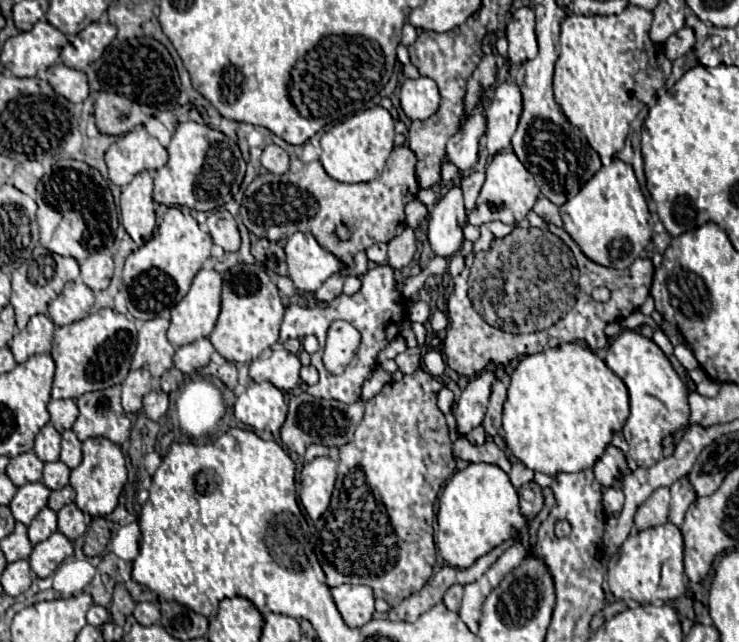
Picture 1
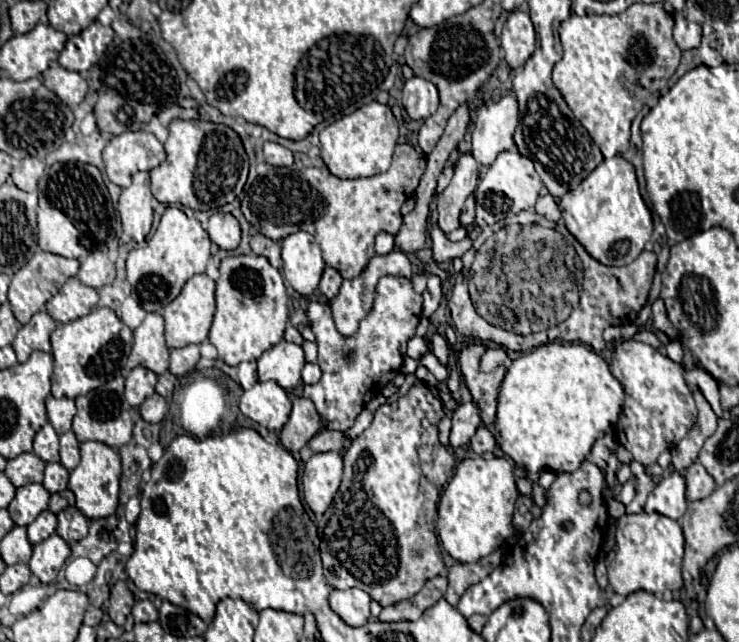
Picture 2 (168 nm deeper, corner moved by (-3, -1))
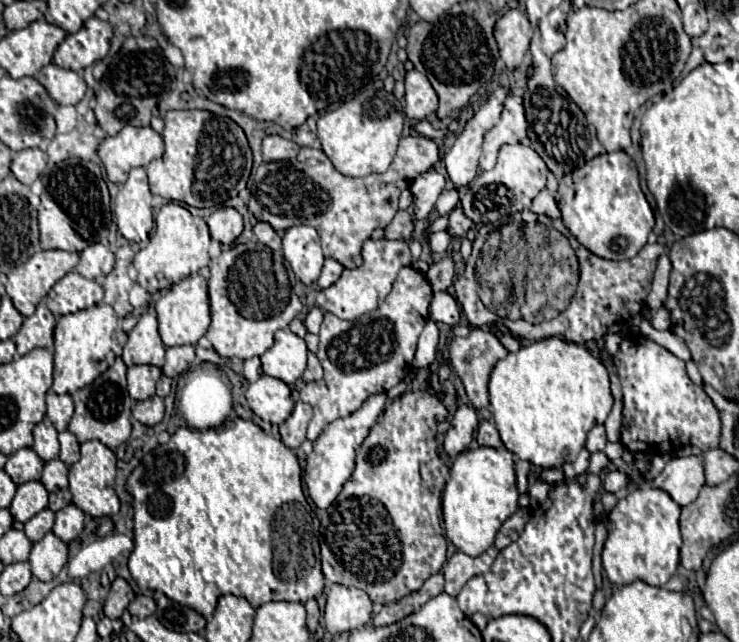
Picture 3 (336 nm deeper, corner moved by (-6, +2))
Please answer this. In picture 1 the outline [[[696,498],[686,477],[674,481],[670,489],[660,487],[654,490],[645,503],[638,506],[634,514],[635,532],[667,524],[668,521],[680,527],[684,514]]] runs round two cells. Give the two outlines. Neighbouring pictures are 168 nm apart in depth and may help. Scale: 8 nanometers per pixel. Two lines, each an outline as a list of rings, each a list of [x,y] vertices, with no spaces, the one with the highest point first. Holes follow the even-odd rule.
[[[686,477],[674,481],[674,484],[670,486],[669,492],[671,500],[669,503],[668,519],[670,523],[680,527],[684,520],[684,514],[686,514],[689,506],[696,501],[697,497]]]
[[[668,488],[654,490],[642,505],[638,506],[633,518],[635,532],[667,524],[671,494]]]

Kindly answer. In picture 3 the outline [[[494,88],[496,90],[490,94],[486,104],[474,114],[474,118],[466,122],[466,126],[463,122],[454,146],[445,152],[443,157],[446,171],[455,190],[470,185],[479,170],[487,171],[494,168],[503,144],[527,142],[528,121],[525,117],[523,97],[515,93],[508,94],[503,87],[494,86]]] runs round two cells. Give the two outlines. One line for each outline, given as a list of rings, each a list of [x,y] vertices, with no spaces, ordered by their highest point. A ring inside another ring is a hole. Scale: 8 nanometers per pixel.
[[[494,86],[494,88],[496,90],[490,94],[490,98],[486,100],[486,104],[474,114],[474,118],[472,118],[470,122],[466,122],[466,126],[463,122],[459,136],[453,144],[454,146],[445,152],[446,154],[443,157],[446,171],[448,171],[448,176],[450,176],[450,180],[452,180],[452,187],[454,187],[455,190],[470,185],[470,182],[476,178],[480,170],[480,157],[483,151],[484,133],[498,123],[499,116],[502,113],[503,104],[508,92],[503,87]]]
[[[515,93],[508,94],[498,123],[484,133],[480,170],[487,171],[494,168],[503,144],[526,143],[527,129],[528,121],[525,117],[523,97]]]

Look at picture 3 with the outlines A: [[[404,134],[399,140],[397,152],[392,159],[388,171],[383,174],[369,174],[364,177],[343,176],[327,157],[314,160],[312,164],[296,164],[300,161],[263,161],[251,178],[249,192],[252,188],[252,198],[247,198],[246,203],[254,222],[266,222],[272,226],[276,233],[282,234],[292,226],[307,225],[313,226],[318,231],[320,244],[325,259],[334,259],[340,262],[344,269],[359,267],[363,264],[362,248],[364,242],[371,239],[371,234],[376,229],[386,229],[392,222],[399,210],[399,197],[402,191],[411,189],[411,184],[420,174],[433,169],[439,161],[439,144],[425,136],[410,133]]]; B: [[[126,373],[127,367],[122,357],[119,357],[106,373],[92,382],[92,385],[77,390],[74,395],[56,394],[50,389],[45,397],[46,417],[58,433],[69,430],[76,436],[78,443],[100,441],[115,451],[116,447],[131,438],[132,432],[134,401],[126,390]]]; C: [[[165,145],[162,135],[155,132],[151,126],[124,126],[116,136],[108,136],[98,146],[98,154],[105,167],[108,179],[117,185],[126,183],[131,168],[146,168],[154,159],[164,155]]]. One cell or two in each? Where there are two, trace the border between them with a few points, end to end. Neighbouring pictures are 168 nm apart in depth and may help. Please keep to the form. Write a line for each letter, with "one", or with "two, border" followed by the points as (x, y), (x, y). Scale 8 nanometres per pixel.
A: one
B: two, border (71, 395), (74, 411), (69, 419), (67, 429)
C: one

